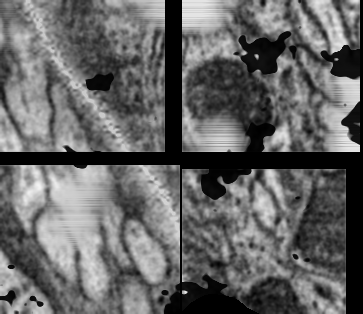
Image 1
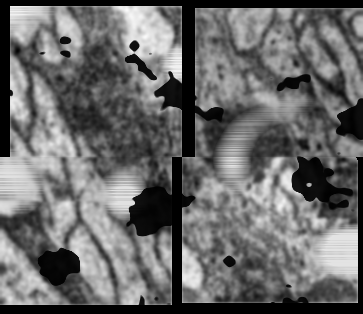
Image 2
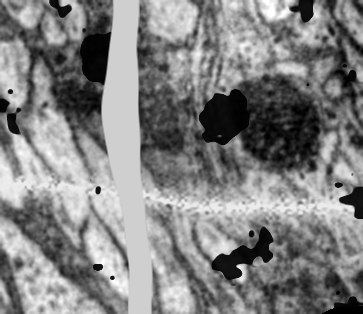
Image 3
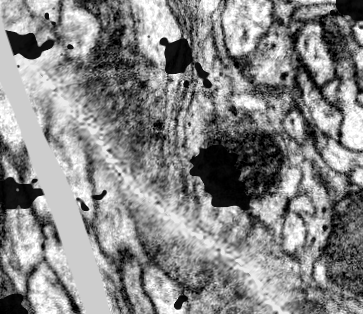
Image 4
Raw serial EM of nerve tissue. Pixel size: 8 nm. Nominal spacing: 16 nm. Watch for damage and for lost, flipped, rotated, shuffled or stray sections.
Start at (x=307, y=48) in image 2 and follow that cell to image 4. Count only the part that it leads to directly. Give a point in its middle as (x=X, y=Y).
(x=313, y=52)

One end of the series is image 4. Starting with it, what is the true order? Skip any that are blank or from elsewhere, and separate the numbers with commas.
4, 3, 2, 1

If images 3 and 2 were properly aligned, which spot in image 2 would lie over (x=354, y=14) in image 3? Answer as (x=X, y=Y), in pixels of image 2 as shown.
(x=318, y=46)

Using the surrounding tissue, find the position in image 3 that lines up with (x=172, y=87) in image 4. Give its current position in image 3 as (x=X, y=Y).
(x=194, y=66)

